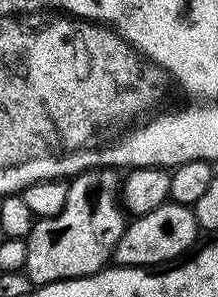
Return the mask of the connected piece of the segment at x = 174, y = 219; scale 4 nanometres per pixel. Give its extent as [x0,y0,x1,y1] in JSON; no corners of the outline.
[113,201,200,269]

